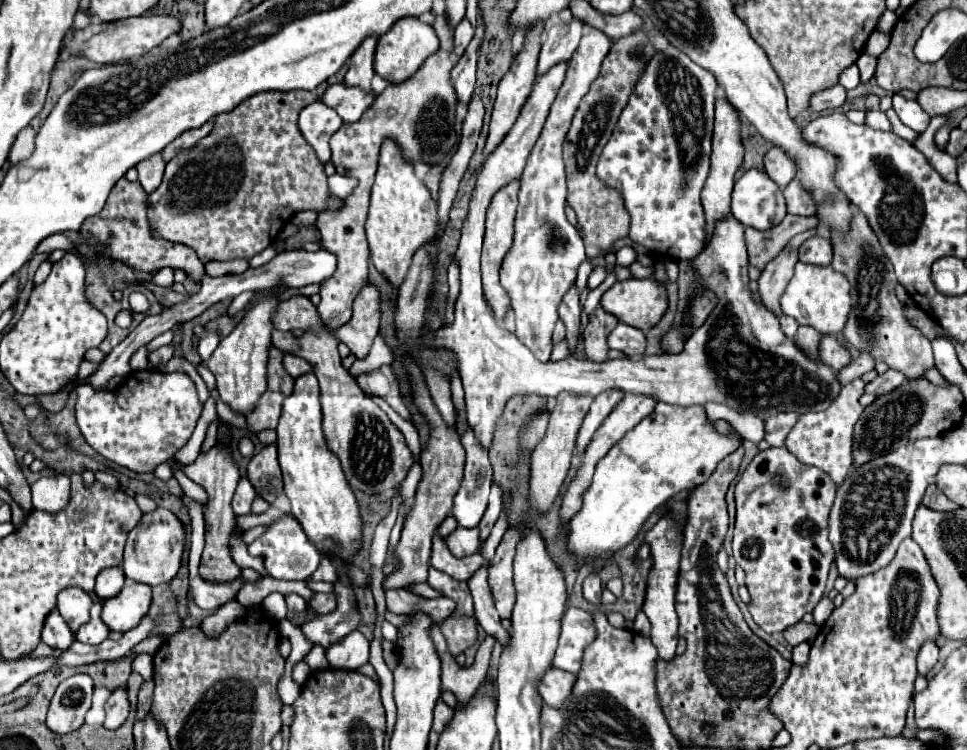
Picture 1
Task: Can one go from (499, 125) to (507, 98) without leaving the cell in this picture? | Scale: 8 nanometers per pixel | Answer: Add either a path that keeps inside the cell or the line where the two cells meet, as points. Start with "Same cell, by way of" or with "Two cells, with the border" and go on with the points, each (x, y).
Same cell, by way of (501, 112)

